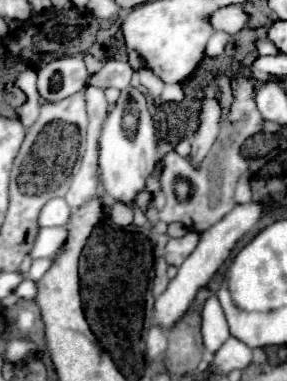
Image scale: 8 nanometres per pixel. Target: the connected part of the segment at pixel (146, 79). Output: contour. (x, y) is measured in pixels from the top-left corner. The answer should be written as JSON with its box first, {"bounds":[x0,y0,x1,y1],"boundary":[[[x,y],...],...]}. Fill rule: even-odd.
{"bounds":[139,70,163,98],"boundary":[[[141,70],[141,72],[139,72],[139,80],[141,80],[141,84],[143,84],[155,98],[161,94],[161,90],[163,90],[163,80],[159,80],[159,76],[155,76],[151,70]]]}

